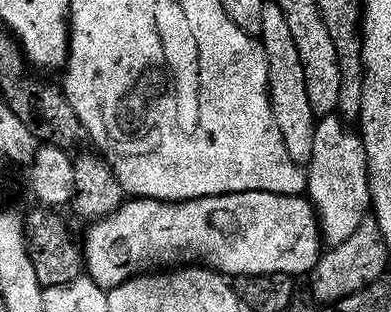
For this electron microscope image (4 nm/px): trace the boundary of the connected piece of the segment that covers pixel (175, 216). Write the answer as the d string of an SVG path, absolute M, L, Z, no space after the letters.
M250 191L240 195L214 195L204 199L189 199L182 203L162 203L159 199L140 199L135 197L124 202L123 206L110 215L108 219L92 222L88 227L91 228L87 231L87 243L85 239L85 259L89 264L89 275L94 282L104 289L120 287L123 283L135 278L136 275L145 275L148 272L159 273L164 269L178 268L180 264L206 267L224 277L232 277L231 275L270 277L275 274L289 274L294 277L310 276L325 251L325 240L319 229L319 217L315 214L314 207L311 206L306 198L298 195L274 195L264 191Z

